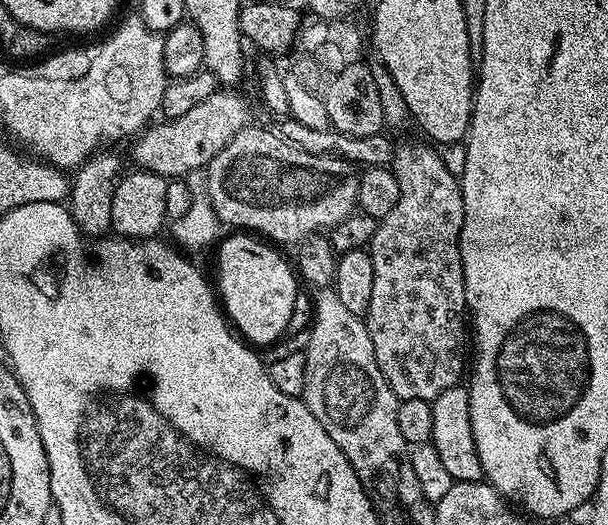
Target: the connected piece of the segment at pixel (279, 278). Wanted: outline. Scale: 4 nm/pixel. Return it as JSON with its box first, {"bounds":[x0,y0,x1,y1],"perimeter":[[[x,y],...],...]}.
{"bounds":[216,231,300,346],"perimeter":[[[242,231],[233,235],[235,237],[228,238],[226,242],[223,240],[217,246],[219,249],[216,289],[220,294],[225,316],[251,346],[271,346],[286,333],[288,319],[292,319],[292,307],[300,291],[299,278],[291,262],[289,265],[274,250],[277,248],[273,244]]]}

